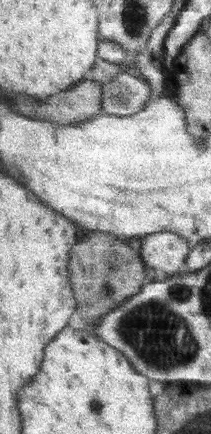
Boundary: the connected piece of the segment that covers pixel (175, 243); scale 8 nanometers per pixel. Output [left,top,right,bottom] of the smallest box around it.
[139,231,192,273]

